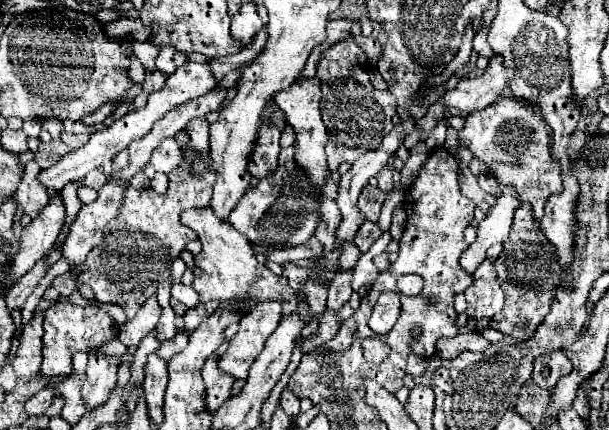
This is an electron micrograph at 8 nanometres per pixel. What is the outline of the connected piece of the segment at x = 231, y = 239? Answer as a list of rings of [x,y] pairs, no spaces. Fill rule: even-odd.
[[[211,206],[183,212],[181,222],[183,226],[191,228],[203,244],[201,254],[195,256],[195,270],[193,270],[195,274],[193,290],[199,294],[199,302],[229,300],[229,302],[243,302],[245,306],[255,306],[257,302],[265,300],[281,300],[285,304],[297,304],[297,294],[289,288],[287,278],[273,274],[263,264],[259,264],[249,238],[237,232],[231,224],[221,222],[213,214]]]

